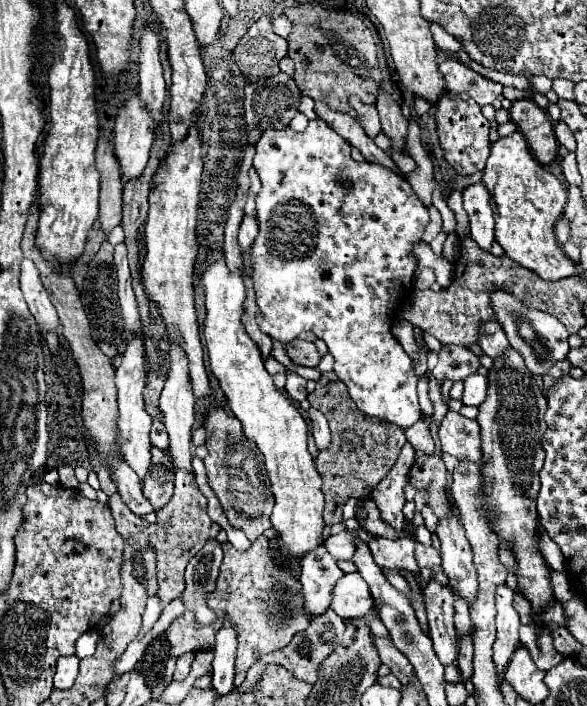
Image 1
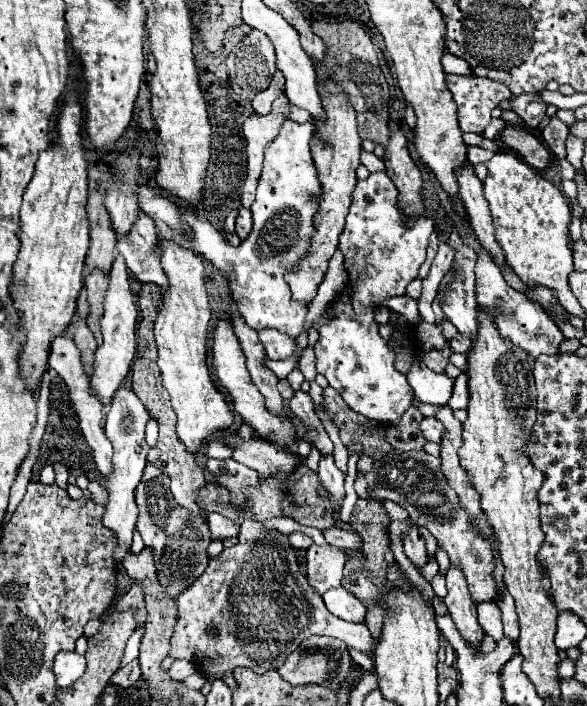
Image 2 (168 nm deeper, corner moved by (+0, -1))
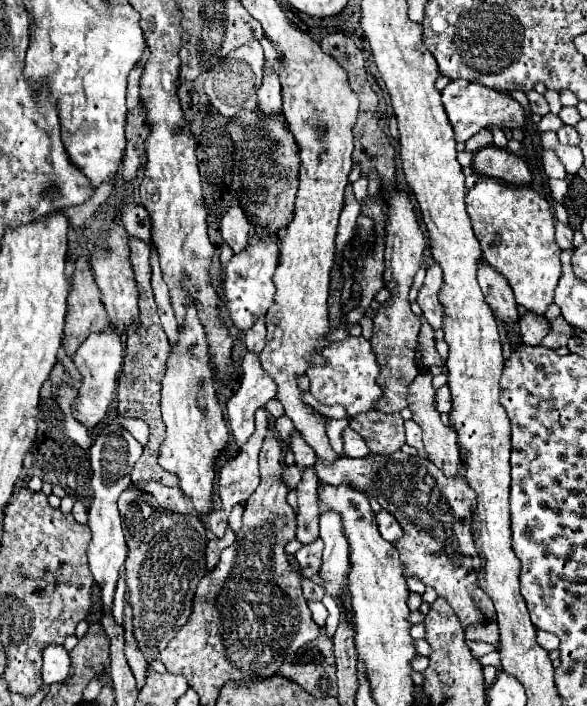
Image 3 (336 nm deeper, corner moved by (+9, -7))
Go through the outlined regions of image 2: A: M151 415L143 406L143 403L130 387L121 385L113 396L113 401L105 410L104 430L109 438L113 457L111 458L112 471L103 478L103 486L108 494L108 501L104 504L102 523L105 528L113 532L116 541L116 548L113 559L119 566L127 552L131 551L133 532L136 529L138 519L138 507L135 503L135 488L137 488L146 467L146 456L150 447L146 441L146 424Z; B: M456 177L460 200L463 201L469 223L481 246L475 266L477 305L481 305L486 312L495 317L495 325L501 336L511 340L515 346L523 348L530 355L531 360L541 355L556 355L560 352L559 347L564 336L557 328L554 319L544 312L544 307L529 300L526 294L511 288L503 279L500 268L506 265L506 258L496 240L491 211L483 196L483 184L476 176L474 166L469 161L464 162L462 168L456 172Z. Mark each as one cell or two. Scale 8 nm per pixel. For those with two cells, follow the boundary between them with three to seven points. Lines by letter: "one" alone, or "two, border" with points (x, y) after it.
A: one
B: two, border (481, 247), (488, 252), (492, 261), (499, 268)

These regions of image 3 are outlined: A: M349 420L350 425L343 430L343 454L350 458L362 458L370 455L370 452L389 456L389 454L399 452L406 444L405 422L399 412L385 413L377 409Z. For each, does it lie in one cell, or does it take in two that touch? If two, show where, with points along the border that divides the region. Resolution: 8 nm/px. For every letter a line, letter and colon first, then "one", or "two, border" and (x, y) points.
A: two, border (348, 425), (362, 439), (370, 451)

